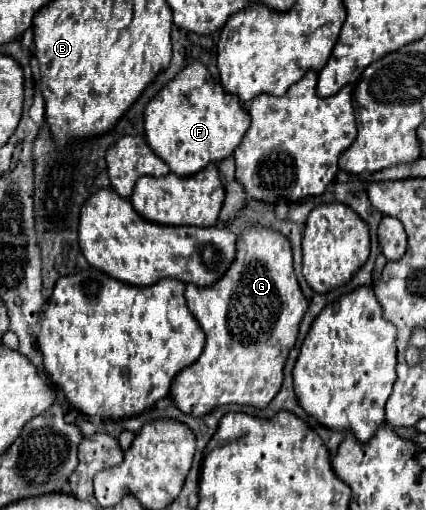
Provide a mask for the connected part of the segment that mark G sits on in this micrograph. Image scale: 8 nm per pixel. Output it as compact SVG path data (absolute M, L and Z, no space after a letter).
M245 228L237 242L237 258L225 272L225 276L209 288L187 284L185 298L191 314L205 330L207 342L199 360L175 376L171 384L171 398L175 406L183 414L191 414L195 418L205 416L217 406L225 404L267 408L267 404L275 398L283 384L283 366L289 356L289 350L297 342L299 324L307 312L307 300L301 294L293 272L293 254L289 240L269 228Z

